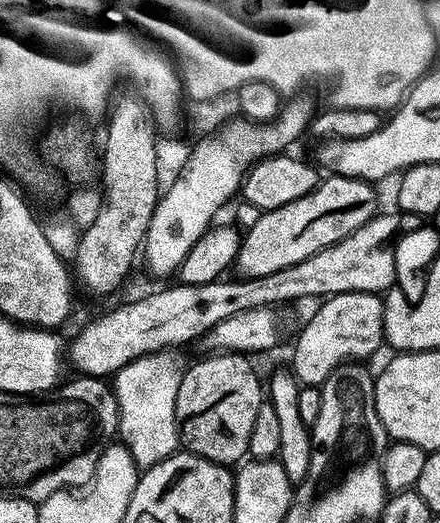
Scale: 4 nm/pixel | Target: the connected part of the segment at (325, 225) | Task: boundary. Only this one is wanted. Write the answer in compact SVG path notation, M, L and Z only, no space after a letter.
M333 175L329 177L329 180L318 182L317 188L310 193L307 197L303 197L299 201L291 201L291 205L283 205L279 209L274 211L266 211L261 216L261 220L254 227L248 228L248 231L244 234L241 241L241 252L238 253L237 262L235 264L236 270L241 270L240 273L246 279L255 279L261 277L270 277L273 273L280 273L283 269L289 269L292 266L300 265L305 261L309 261L311 257L315 257L316 254L323 253L324 250L331 249L332 246L337 246L343 241L347 241L353 234L358 233L364 226L366 226L373 219L376 219L379 215L377 210L377 195L375 192L374 184L365 182L364 179L348 179L342 175Z

